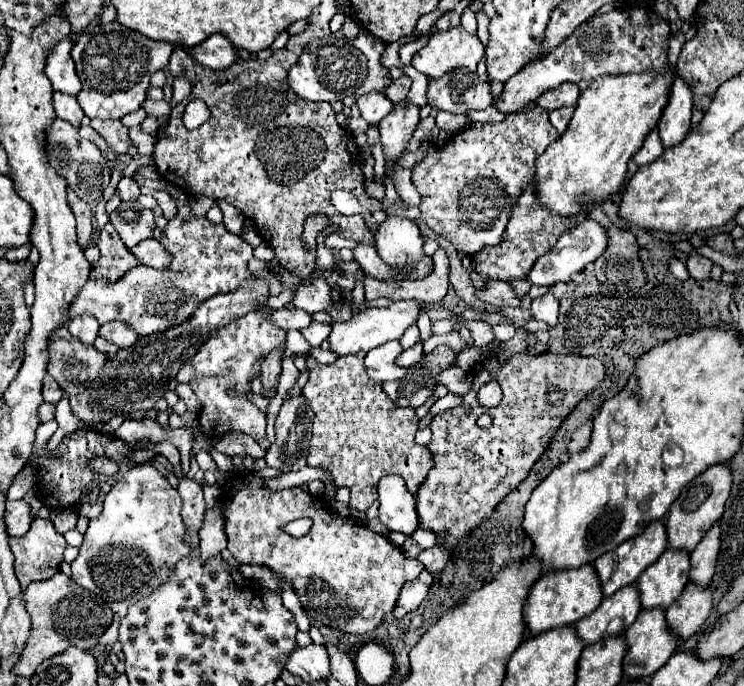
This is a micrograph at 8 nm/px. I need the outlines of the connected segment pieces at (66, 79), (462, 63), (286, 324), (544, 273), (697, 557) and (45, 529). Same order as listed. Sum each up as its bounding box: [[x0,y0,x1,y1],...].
[[45,38,81,96],[411,26,485,78],[271,308,313,330],[527,218,607,286],[689,520,721,586],[9,518,67,590]]

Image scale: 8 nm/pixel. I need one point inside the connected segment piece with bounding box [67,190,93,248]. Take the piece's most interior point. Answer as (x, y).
(83, 213)

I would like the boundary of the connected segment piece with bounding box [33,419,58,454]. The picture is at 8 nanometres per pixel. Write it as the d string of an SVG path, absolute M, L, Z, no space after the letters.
M51 420L51 422L43 422L39 428L37 428L37 442L35 442L35 448L33 448L33 454L37 454L37 450L41 450L45 446L45 442L51 438L51 434L57 430L57 420Z

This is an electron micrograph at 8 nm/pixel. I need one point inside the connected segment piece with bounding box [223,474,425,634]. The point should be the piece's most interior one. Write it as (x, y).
(348, 577)

